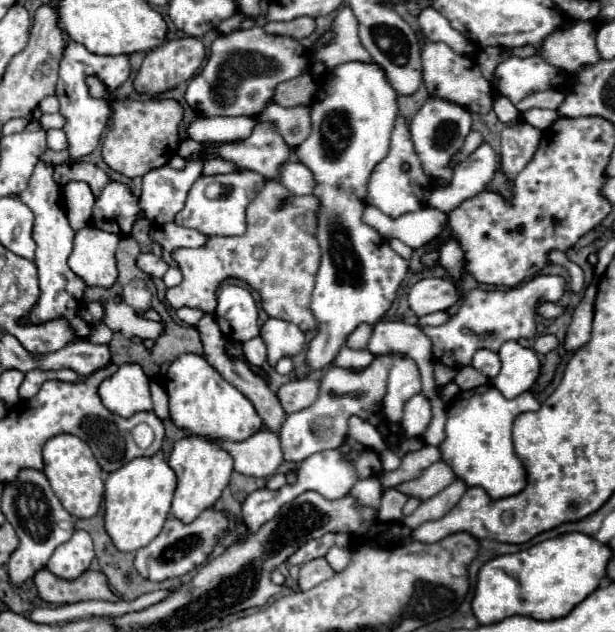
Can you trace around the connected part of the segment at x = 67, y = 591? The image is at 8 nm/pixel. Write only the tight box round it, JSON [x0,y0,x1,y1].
[34,569,116,603]

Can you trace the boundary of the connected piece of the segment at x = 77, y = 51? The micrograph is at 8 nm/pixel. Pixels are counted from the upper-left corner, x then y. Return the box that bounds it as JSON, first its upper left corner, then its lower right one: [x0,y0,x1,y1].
[56,41,130,159]

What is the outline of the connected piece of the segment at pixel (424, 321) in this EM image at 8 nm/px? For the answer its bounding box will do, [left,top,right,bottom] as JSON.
[420,311,448,327]

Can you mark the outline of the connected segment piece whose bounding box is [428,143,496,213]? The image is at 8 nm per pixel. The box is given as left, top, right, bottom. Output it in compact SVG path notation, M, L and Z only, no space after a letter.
M482 143L468 159L454 167L454 175L446 185L436 185L428 205L444 213L452 211L466 199L472 199L492 181L496 171L496 155L488 143Z

